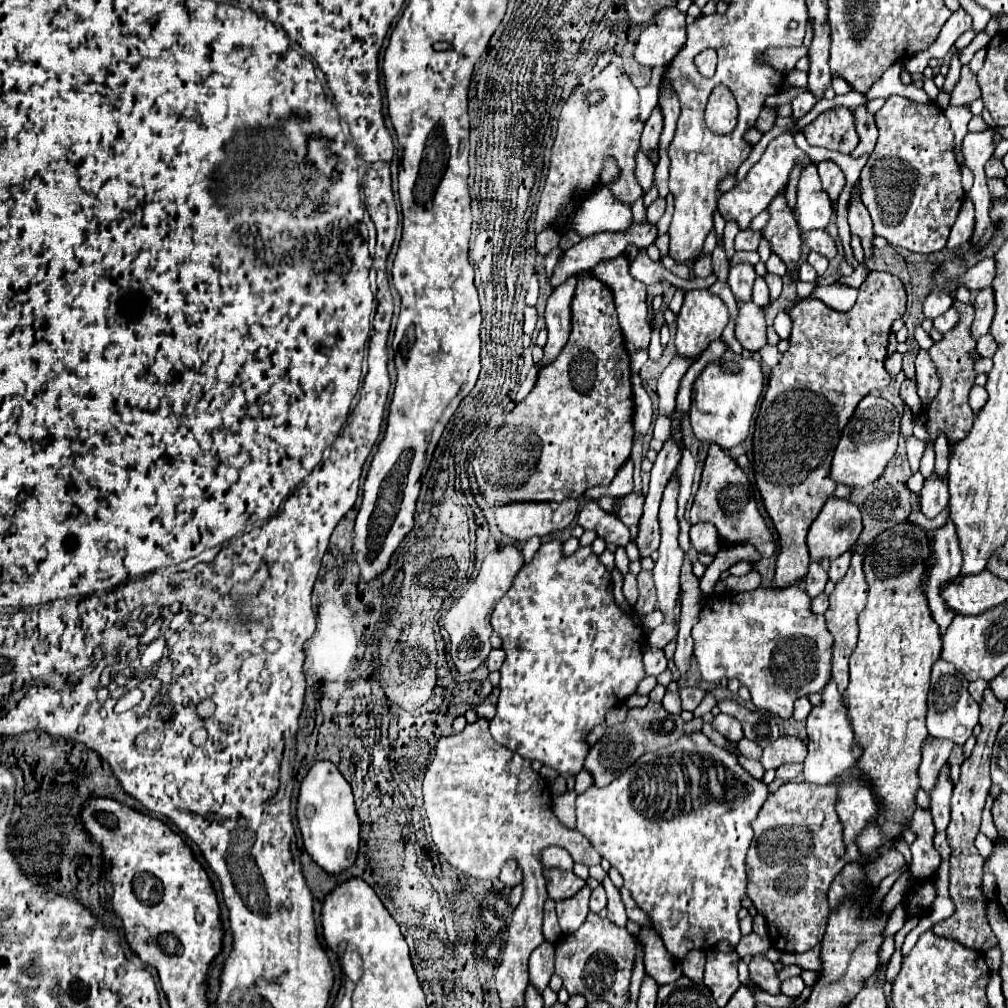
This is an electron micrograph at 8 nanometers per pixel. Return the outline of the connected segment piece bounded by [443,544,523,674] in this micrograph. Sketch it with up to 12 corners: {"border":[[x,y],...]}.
{"border":[[487,554],[467,594],[445,612],[459,674],[491,652],[491,612],[511,588],[523,554]]}

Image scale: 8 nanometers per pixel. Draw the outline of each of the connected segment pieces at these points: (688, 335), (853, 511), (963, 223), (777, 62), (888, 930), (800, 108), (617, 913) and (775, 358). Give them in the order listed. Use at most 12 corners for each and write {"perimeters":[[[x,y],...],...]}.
{"perimeters":[[[691,290],[677,316],[675,350],[697,358],[721,338],[723,300]],[[829,498],[807,534],[815,562],[851,550],[861,512]],[[969,198],[953,224],[949,248],[969,242],[975,210]],[[807,46],[769,48],[761,60],[787,74],[799,58],[807,56]],[[905,902],[889,914],[883,938],[895,936],[903,928]],[[811,92],[799,94],[793,106],[793,118],[811,112],[817,98]],[[609,878],[603,880],[607,890],[607,918],[625,928],[629,918],[619,890]],[[769,344],[759,351],[762,361],[771,368],[781,355],[777,346]]]}

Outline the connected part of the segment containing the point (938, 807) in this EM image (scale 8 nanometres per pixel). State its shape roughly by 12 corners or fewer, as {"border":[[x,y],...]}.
{"border":[[943,766],[931,792],[931,814],[937,832],[951,820],[949,766]]}

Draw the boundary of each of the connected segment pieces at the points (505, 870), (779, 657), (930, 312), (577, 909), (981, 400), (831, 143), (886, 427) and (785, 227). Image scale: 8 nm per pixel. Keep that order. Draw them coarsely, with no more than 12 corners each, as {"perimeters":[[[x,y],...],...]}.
{"perimeters":[[[507,860],[499,880],[511,888],[521,884],[521,868]],[[803,580],[711,596],[703,680],[791,718],[829,682],[833,634]],[[941,290],[927,294],[925,318],[937,318],[951,308],[951,296]],[[589,886],[557,902],[563,934],[573,934],[589,914]],[[973,386],[969,404],[973,412],[979,412],[987,402],[987,390]],[[831,108],[805,128],[811,146],[849,154],[859,144],[849,108]],[[865,396],[835,448],[831,478],[875,482],[895,456],[899,412]],[[785,192],[767,208],[763,236],[793,272],[801,230]]]}

